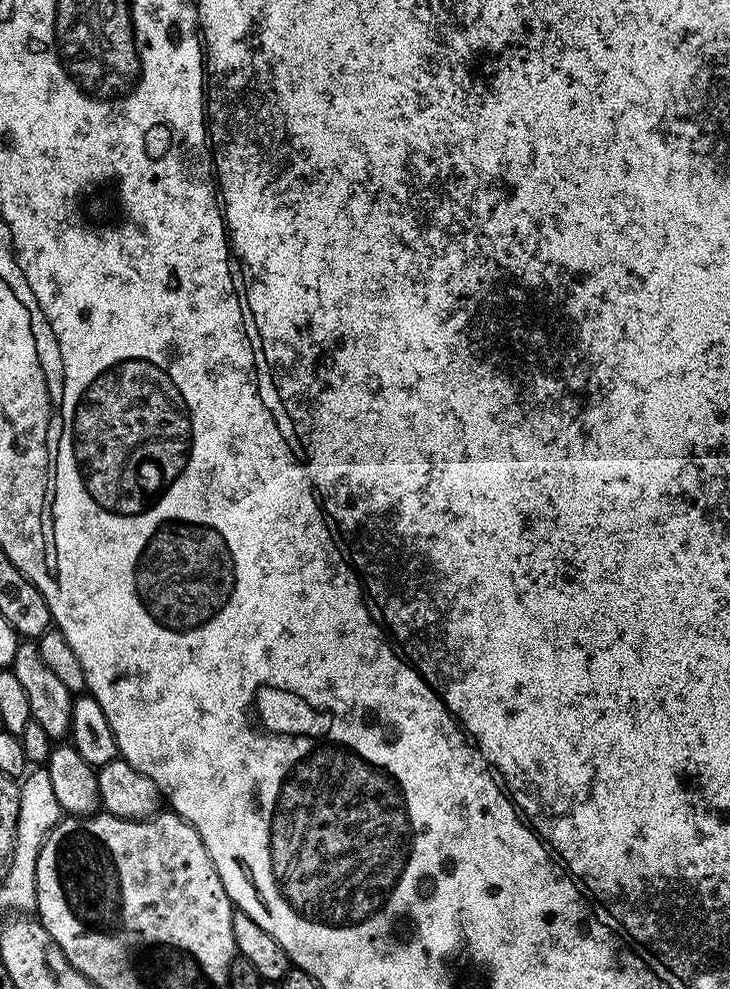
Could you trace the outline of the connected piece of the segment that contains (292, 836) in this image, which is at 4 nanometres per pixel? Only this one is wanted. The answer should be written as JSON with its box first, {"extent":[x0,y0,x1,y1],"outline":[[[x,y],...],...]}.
{"extent":[268,736,416,932],"outline":[[[316,736],[312,744],[304,744],[300,752],[296,752],[296,760],[288,764],[288,772],[280,776],[280,788],[276,788],[276,796],[272,796],[272,812],[268,812],[268,872],[272,872],[272,884],[276,884],[276,896],[300,916],[300,920],[308,920],[308,924],[316,924],[316,928],[332,928],[332,932],[344,932],[344,928],[364,928],[364,924],[372,924],[376,916],[384,916],[384,908],[392,904],[392,896],[396,896],[396,888],[400,888],[400,880],[404,880],[404,872],[408,872],[408,864],[412,864],[412,852],[416,852],[416,820],[412,820],[412,808],[408,808],[408,792],[404,792],[404,784],[400,784],[400,776],[392,772],[392,768],[384,768],[384,764],[376,764],[376,760],[368,760],[360,748],[352,748],[352,744],[344,744],[344,740],[332,740],[332,736]]]}

